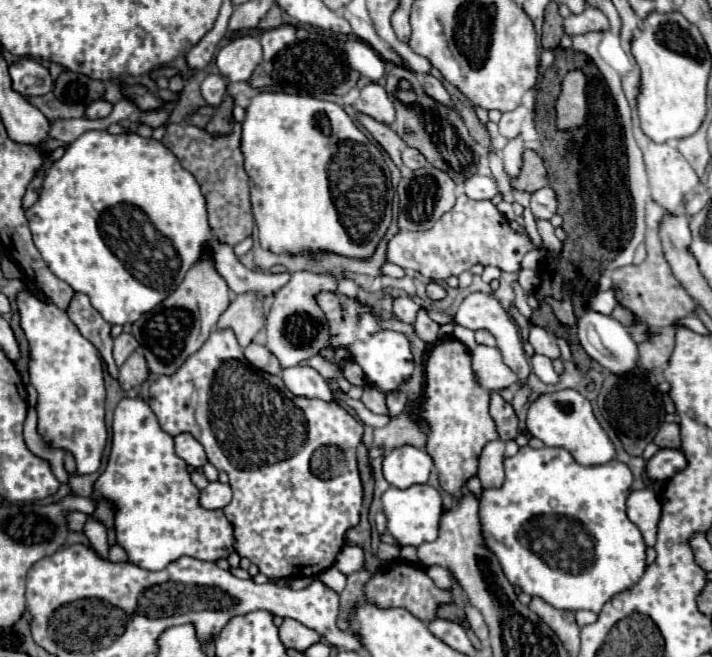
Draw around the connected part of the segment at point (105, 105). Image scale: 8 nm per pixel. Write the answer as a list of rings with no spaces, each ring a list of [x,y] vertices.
[[[99,99],[99,101],[95,101],[95,103],[91,103],[91,105],[87,107],[85,117],[89,117],[89,119],[107,117],[111,111],[113,111],[113,103],[109,103],[109,101],[105,101],[105,99]]]

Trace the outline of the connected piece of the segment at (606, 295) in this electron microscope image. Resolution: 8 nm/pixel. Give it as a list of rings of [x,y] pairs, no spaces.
[[[603,291],[603,293],[597,293],[591,303],[589,303],[589,309],[591,311],[597,311],[601,315],[611,315],[613,309],[617,307],[617,299],[615,299],[615,293],[613,291]]]

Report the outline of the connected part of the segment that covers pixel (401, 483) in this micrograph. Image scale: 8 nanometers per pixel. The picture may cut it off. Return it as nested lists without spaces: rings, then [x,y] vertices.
[[[403,445],[393,449],[383,457],[383,475],[385,479],[399,489],[407,489],[409,485],[427,483],[433,467],[433,459],[413,445]]]

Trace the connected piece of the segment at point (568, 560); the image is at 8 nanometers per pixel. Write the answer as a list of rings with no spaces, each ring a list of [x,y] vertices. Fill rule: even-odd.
[[[525,445],[525,447],[519,449],[517,455],[505,459],[505,483],[503,483],[503,487],[499,487],[499,489],[483,489],[483,493],[481,493],[481,499],[479,499],[479,521],[481,521],[483,543],[487,545],[489,551],[493,551],[493,555],[497,557],[497,561],[499,561],[499,565],[501,565],[501,569],[503,569],[503,573],[505,573],[505,577],[509,579],[509,583],[511,583],[513,587],[519,587],[521,591],[525,591],[525,593],[531,595],[531,597],[541,597],[543,601],[547,601],[547,603],[553,605],[555,609],[565,609],[565,611],[589,609],[589,611],[593,611],[593,613],[599,613],[601,607],[603,607],[613,595],[635,587],[637,581],[641,579],[641,575],[645,573],[645,567],[647,567],[647,563],[645,563],[645,541],[643,541],[643,535],[641,535],[641,531],[627,519],[627,513],[625,513],[625,501],[627,501],[627,497],[629,497],[629,493],[631,493],[631,483],[633,483],[633,475],[631,475],[631,471],[629,471],[629,467],[627,467],[625,463],[617,461],[617,459],[613,459],[613,461],[609,461],[609,463],[603,463],[603,465],[579,465],[579,463],[573,459],[573,455],[571,455],[567,449],[563,449],[563,447],[531,449],[529,445]],[[549,515],[567,517],[567,519],[579,521],[583,531],[581,531],[579,535],[569,535],[569,543],[567,543],[567,541],[563,543],[563,551],[555,551],[555,553],[551,553],[551,555],[549,555],[549,553],[539,553],[539,551],[535,553],[535,551],[531,549],[531,537],[525,535],[525,533],[529,531],[529,523],[531,523],[533,519],[549,517]]]

